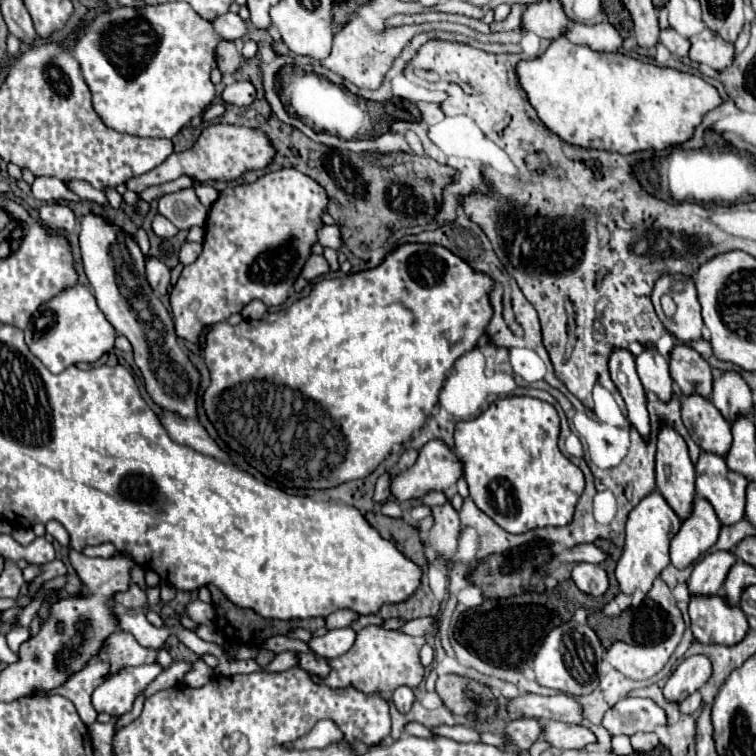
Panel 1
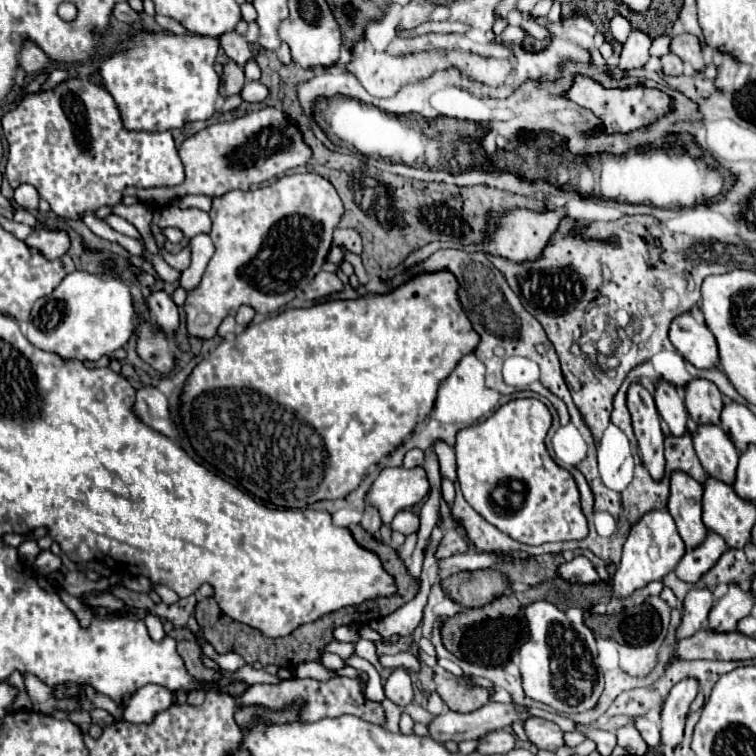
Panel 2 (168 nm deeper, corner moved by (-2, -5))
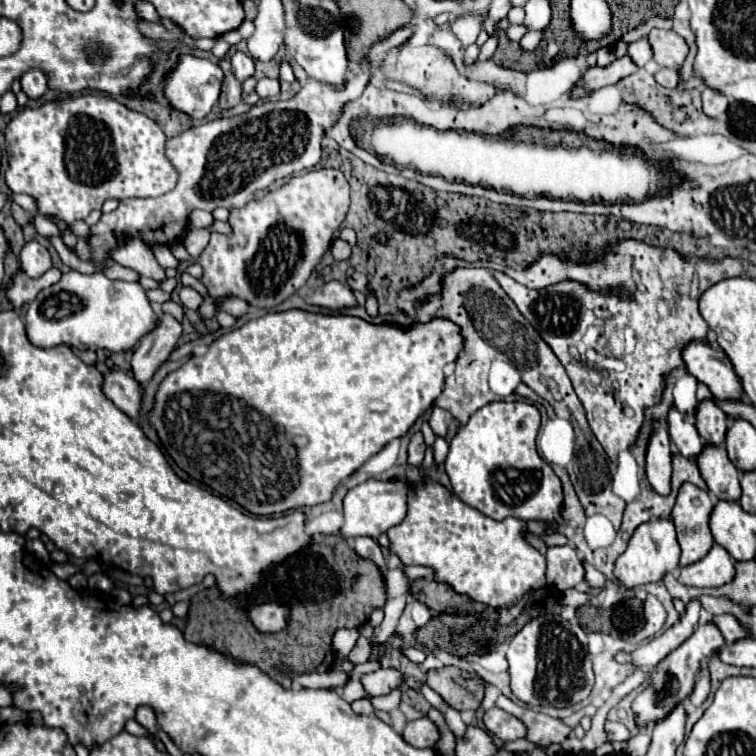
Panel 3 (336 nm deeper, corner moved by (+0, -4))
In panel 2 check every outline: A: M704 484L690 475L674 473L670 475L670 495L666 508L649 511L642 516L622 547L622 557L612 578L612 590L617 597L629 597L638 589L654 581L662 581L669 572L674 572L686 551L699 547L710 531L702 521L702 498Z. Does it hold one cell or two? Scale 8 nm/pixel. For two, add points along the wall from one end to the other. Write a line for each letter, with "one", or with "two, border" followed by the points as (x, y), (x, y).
A: two, border (666, 508), (675, 523), (678, 535), (686, 550)

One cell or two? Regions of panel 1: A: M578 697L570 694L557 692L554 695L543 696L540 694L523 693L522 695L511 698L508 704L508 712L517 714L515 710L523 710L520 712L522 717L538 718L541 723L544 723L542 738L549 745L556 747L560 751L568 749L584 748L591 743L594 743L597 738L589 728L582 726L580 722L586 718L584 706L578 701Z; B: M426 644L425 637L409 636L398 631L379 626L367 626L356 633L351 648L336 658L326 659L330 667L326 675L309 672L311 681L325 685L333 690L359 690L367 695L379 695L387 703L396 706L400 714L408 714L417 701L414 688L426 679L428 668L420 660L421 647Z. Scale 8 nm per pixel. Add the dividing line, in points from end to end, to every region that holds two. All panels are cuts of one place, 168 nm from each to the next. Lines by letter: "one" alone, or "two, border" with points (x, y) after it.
A: two, border (544, 723), (547, 720), (580, 723)
B: two, border (413, 688), (408, 685), (399, 685), (392, 692), (392, 702)

